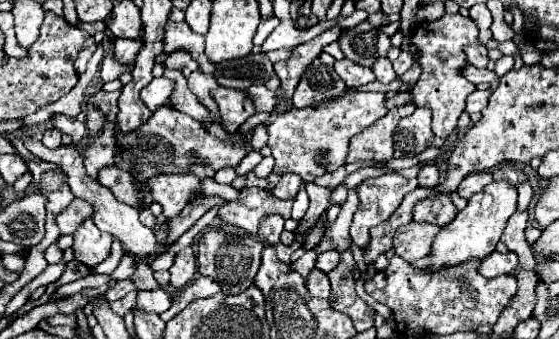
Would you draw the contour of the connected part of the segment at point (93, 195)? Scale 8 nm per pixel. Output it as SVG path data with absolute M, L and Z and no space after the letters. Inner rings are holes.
M22 136L22 142L24 142L24 146L26 146L32 154L40 156L44 162L54 162L54 164L58 164L58 166L66 172L68 184L70 184L70 190L74 192L74 196L86 200L86 202L94 208L92 220L96 222L96 226L98 226L100 230L104 230L104 232L110 232L114 238L118 238L118 240L122 242L122 246L126 248L126 252L130 252L130 254L136 256L138 260L140 260L140 258L144 260L144 258L148 258L148 256L158 254L160 242L158 242L154 230L148 228L148 226L144 226L144 224L138 220L138 208L132 208L132 206L128 206L128 204L116 200L116 196L114 196L112 192L108 192L108 188L104 188L102 184L94 182L94 180L88 176L88 172L86 172L86 168L84 168L84 154L82 154L82 150L74 148L72 144L70 144L70 146L60 146L60 148L56 148L56 150L48 150L42 142L38 142L38 140L30 138L30 136Z

